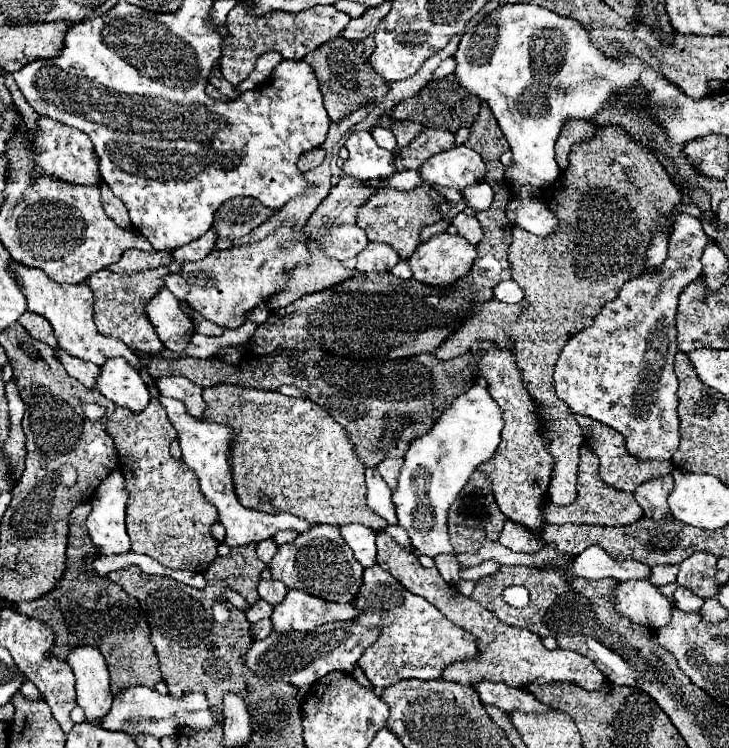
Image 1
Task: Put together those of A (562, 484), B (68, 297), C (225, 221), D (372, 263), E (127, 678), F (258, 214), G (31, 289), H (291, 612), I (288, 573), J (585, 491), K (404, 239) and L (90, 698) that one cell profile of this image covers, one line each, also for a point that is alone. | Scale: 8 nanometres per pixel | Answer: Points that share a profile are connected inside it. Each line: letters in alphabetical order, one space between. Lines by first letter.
A
B G
C F
D
E
H
I
J
K
L

